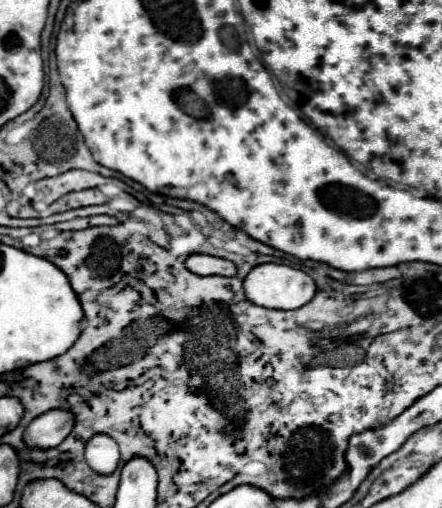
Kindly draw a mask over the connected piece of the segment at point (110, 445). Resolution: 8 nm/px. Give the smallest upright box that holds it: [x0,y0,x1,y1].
[86,435,120,475]

